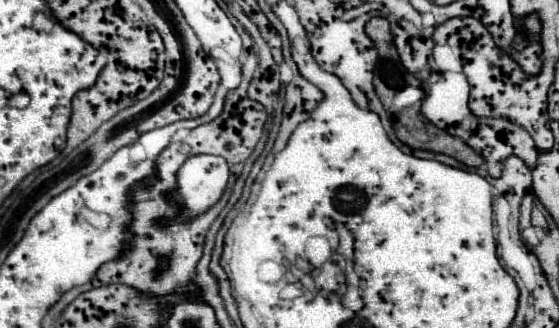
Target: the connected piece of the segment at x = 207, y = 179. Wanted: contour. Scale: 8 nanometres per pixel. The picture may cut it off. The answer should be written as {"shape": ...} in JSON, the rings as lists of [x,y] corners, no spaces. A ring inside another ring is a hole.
{"shape":[[[195,155],[189,157],[177,171],[179,189],[171,195],[173,201],[183,205],[179,221],[191,219],[213,207],[227,185],[229,167],[223,157]]]}

